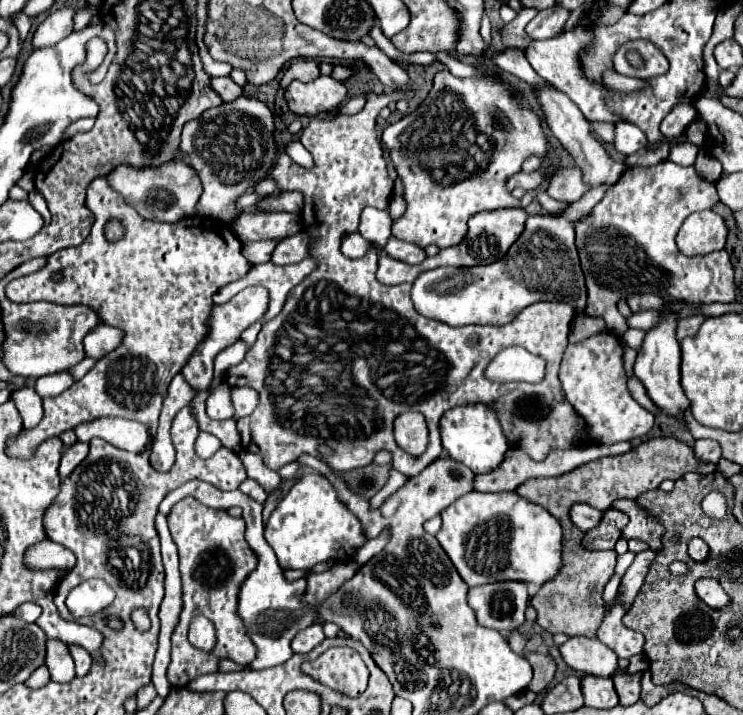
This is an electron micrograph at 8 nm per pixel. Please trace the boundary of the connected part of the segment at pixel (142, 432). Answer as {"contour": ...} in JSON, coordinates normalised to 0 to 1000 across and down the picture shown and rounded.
{"contour":[[[128,585],[125,590],[104,593],[101,607],[106,618],[120,618],[122,613],[135,611],[174,632],[190,632],[201,621],[198,599],[190,590],[171,585]]]}

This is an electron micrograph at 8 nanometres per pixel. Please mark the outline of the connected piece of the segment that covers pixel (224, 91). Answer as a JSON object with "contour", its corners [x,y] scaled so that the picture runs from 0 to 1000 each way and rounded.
{"contour":[[[303,106],[303,109],[287,109],[284,112],[284,120],[287,126],[292,126],[297,131],[297,137],[303,143],[314,143],[316,137],[322,137],[327,131],[327,123],[322,117],[314,115],[311,106]]]}

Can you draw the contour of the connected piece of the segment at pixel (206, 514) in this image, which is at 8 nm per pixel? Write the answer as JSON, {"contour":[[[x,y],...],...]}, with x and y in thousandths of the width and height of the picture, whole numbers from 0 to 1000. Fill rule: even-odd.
{"contour":[[[246,697],[233,708],[233,713],[225,722],[230,750],[241,769],[241,794],[245,808],[246,856],[244,867],[230,890],[233,912],[230,912],[230,929],[225,937],[225,948],[233,962],[246,962],[252,954],[257,954],[262,945],[295,940],[295,926],[300,920],[335,931],[343,917],[346,906],[341,903],[324,862],[319,859],[319,831],[324,814],[346,794],[346,778],[330,758],[330,730],[327,724],[314,724],[303,713],[287,713],[273,708],[262,697]],[[289,778],[289,811],[287,806],[271,806],[271,780]],[[260,862],[279,862],[287,867],[292,881],[292,903],[287,912],[271,912],[252,895],[254,870]]]}

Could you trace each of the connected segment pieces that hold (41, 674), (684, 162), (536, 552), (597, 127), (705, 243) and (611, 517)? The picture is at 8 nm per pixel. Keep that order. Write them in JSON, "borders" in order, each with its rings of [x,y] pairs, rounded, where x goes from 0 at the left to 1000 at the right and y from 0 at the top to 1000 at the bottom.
{"borders":[[[[58,929],[58,931],[52,931],[50,937],[47,937],[47,943],[34,954],[36,959],[42,959],[42,962],[55,962],[55,959],[61,959],[66,954],[66,937],[63,937],[63,931]]],[[[929,199],[908,201],[903,204],[903,215],[900,224],[917,232],[931,232],[937,224],[937,204]]],[[[693,688],[626,691],[599,710],[594,724],[596,736],[585,752],[631,822],[680,811],[728,820],[744,811],[755,797],[752,730],[734,710]]],[[[803,171],[803,173],[795,173],[798,176],[798,182],[801,182],[801,187],[814,199],[814,201],[825,201],[825,182],[822,182],[822,176],[812,176],[809,171]]],[[[960,294],[933,297],[922,305],[911,327],[911,347],[922,358],[946,358],[973,350],[978,336],[978,313]]],[[[825,710],[814,713],[809,733],[787,747],[785,764],[790,769],[825,769],[844,730],[847,730],[847,722],[841,716],[825,713]]]]}

